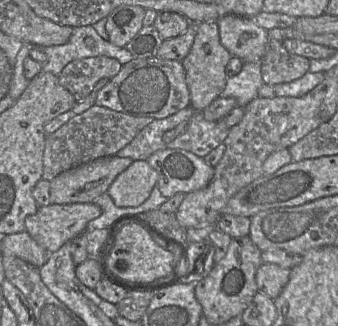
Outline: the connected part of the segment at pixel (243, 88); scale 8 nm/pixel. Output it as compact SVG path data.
M244 63L237 75L227 78L225 88L220 96L232 97L237 101L237 106L246 107L253 99L258 97L258 90L263 84L260 63Z

